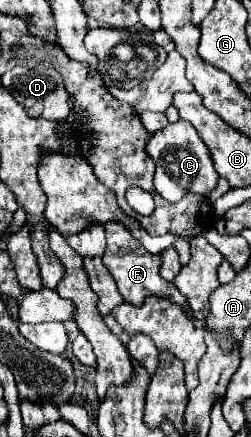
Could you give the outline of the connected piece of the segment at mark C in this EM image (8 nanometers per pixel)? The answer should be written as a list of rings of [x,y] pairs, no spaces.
[[[178,121],[154,133],[152,141],[148,141],[148,155],[156,163],[154,191],[166,201],[180,201],[188,191],[200,197],[208,197],[218,185],[220,177],[212,165],[208,147],[200,141],[196,129],[192,129],[192,125],[188,125],[186,121]]]

